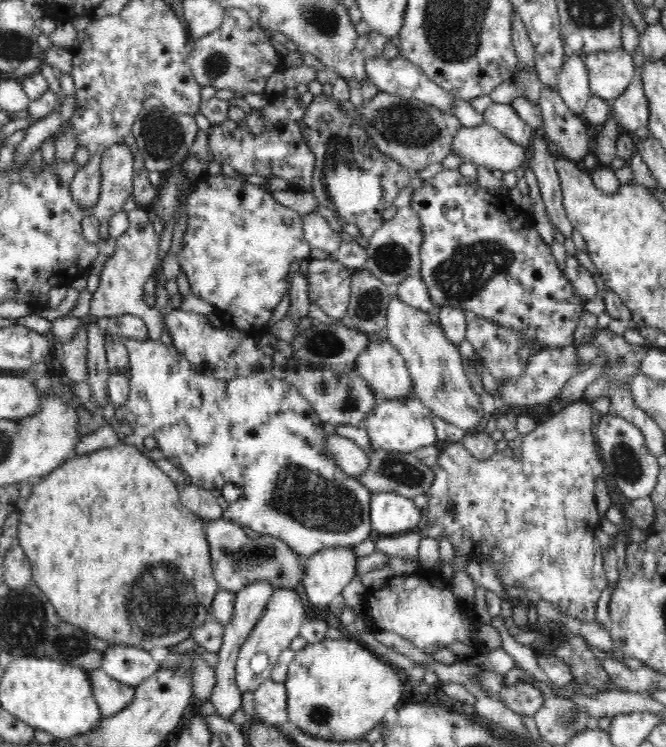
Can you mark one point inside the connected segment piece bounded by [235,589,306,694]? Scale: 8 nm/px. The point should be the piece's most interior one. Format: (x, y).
(281, 621)

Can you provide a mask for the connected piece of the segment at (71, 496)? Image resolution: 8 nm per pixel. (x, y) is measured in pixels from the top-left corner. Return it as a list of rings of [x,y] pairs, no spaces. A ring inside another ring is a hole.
[[[116,444],[112,448],[104,448],[90,452],[85,456],[77,455],[70,461],[64,462],[50,474],[43,476],[33,488],[33,492],[26,502],[26,508],[18,512],[18,540],[30,559],[32,568],[32,582],[40,587],[40,591],[48,596],[58,617],[67,623],[82,626],[85,631],[96,637],[107,640],[112,645],[142,648],[146,651],[152,648],[172,648],[183,640],[188,640],[196,628],[200,628],[205,621],[212,620],[212,604],[215,595],[221,590],[218,581],[213,577],[210,545],[205,534],[205,524],[202,519],[186,509],[179,500],[179,491],[170,479],[158,466],[155,460],[145,456],[136,447],[128,444]]]

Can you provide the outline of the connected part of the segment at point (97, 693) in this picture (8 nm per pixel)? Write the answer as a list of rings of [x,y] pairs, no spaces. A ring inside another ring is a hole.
[[[101,668],[88,671],[92,683],[92,695],[98,703],[102,717],[118,714],[135,698],[136,686],[128,686],[108,676]]]

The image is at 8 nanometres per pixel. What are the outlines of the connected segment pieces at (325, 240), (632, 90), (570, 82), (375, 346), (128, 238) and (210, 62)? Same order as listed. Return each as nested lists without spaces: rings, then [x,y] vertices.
[[[318,213],[302,214],[304,238],[312,247],[332,254],[343,242],[338,232]]]
[[[640,48],[634,51],[631,56],[634,68],[636,68],[634,78],[626,90],[611,102],[611,113],[617,124],[626,129],[626,133],[635,132],[641,126],[648,126],[650,119],[648,99],[644,93],[644,87],[642,87],[641,73],[646,59]]]
[[[570,56],[565,59],[557,76],[557,91],[570,111],[581,116],[592,95],[584,57]]]
[[[387,339],[370,340],[368,348],[364,348],[362,354],[356,358],[353,368],[374,391],[377,403],[388,398],[394,400],[414,395],[406,361]]]
[[[151,221],[139,228],[130,225],[128,230],[116,239],[115,249],[101,271],[99,285],[92,295],[87,316],[105,320],[110,316],[134,314],[144,319],[149,338],[160,341],[163,328],[162,316],[160,311],[154,310],[144,301],[144,283],[154,275],[159,257],[159,240],[160,234],[154,231]]]
[[[226,8],[222,25],[214,32],[202,35],[192,42],[192,52],[188,54],[187,62],[198,84],[213,86],[217,90],[231,89],[237,96],[264,93],[268,79],[284,64],[283,56],[278,55],[274,49],[271,35],[267,35],[244,10],[238,8]]]

